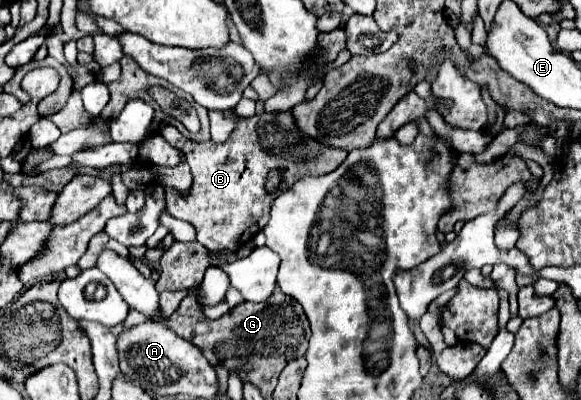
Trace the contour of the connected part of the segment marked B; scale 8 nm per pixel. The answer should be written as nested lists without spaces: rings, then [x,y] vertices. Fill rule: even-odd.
[[[263,113],[259,119],[257,119],[257,115],[251,117],[251,119],[237,119],[237,127],[233,129],[233,133],[229,135],[229,139],[227,139],[225,143],[215,143],[215,141],[211,141],[211,139],[209,139],[209,141],[201,141],[201,143],[197,143],[197,141],[189,141],[187,137],[183,137],[183,135],[181,135],[175,127],[171,127],[171,125],[165,125],[165,127],[159,131],[159,135],[161,135],[169,145],[173,145],[173,147],[177,147],[179,151],[183,151],[183,155],[187,157],[187,163],[189,163],[189,167],[191,167],[191,173],[193,173],[193,185],[191,185],[191,195],[189,195],[189,197],[181,197],[181,195],[177,195],[177,191],[173,191],[173,189],[167,191],[167,211],[169,211],[173,217],[177,217],[177,219],[189,221],[189,223],[197,229],[197,241],[199,241],[203,247],[207,247],[207,249],[215,249],[215,251],[219,251],[219,249],[239,249],[243,243],[247,243],[247,241],[255,235],[255,231],[259,233],[259,231],[265,227],[265,223],[269,221],[271,203],[273,203],[273,199],[275,199],[283,189],[289,189],[295,181],[299,181],[299,179],[305,177],[305,175],[327,175],[327,173],[331,173],[333,169],[337,169],[337,167],[345,161],[345,157],[347,157],[347,153],[345,153],[343,149],[325,147],[325,145],[321,145],[321,143],[317,143],[317,141],[313,141],[313,139],[301,135],[301,133],[297,131],[297,127],[295,127],[295,123],[293,123],[293,117],[291,117],[289,113],[275,113],[275,115]],[[277,167],[281,167],[281,169],[285,171],[285,173],[283,173],[283,181],[281,181],[281,187],[283,187],[283,189],[279,187],[277,191],[267,193],[267,191],[265,191],[265,177],[267,177],[267,171],[277,169]]]

